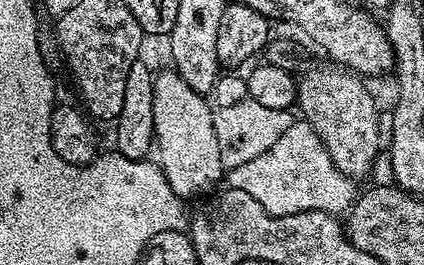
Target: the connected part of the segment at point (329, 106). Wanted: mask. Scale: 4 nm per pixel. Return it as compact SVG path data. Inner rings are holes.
M339 67L312 68L298 80L296 98L299 115L318 134L326 146L334 166L342 174L359 178L376 164L380 152L380 116L376 113L376 100L361 77Z

